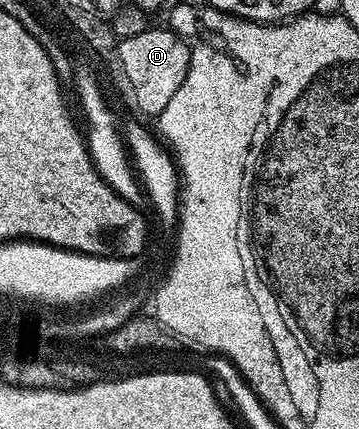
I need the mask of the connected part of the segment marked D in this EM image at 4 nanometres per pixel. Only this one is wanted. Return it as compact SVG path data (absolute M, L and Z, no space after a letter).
M150 28L139 32L139 36L120 39L116 43L116 61L133 89L138 108L145 114L159 116L187 76L189 43L176 30Z

